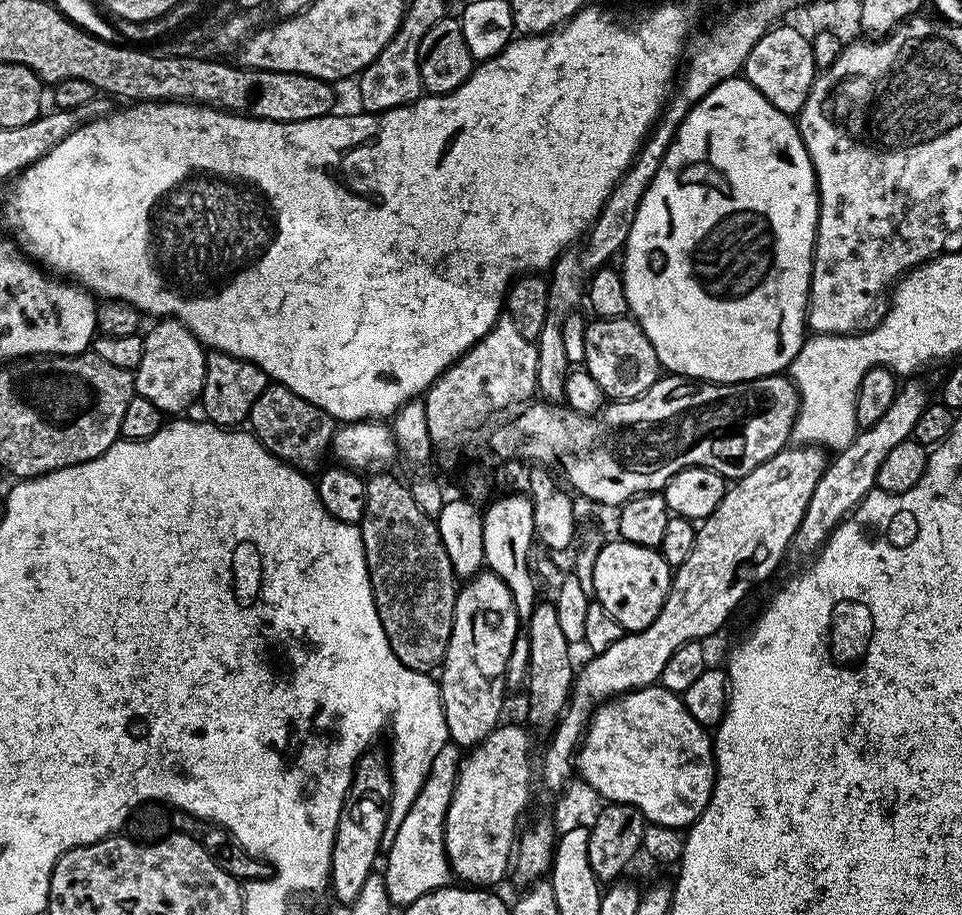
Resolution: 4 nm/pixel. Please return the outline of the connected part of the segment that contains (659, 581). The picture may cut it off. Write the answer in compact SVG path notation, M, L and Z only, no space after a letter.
M613 538L603 545L594 562L593 592L600 604L623 626L625 633L641 632L664 608L668 591L672 589L673 569L655 548L631 544L628 540Z

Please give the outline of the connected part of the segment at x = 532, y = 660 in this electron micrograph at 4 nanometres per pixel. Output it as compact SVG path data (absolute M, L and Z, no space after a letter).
M537 603L526 621L526 639L528 641L528 720L533 729L555 729L557 720L564 714L572 694L574 667L572 668L573 645L562 634L558 622L558 610L555 603Z

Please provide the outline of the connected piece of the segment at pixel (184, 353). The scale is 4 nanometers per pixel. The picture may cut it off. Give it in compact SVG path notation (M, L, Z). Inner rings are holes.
M164 318L153 324L156 325L144 336L142 362L134 373L136 395L154 402L154 406L165 414L187 413L184 411L199 401L204 385L205 345L175 318Z

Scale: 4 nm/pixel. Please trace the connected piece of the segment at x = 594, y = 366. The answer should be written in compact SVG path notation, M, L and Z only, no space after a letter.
M628 316L605 320L596 318L588 324L583 367L590 378L598 382L605 397L612 400L638 398L643 392L650 390L650 386L654 386L654 382L662 375L660 359L654 346L650 346L650 338L646 338L642 326Z

